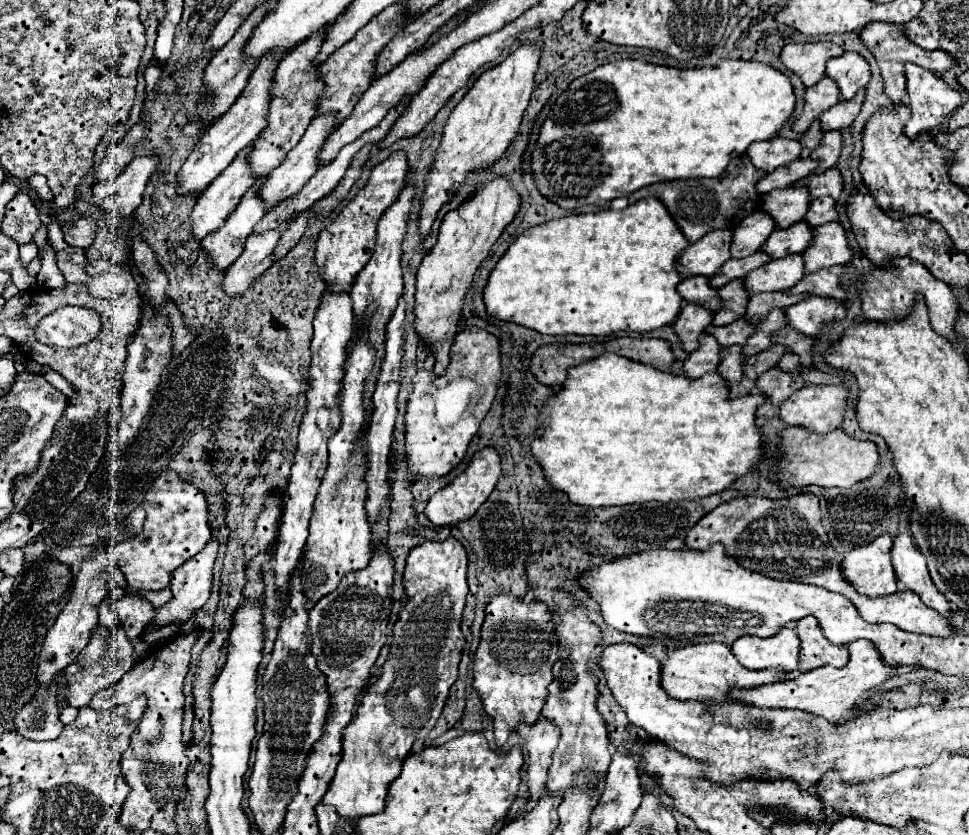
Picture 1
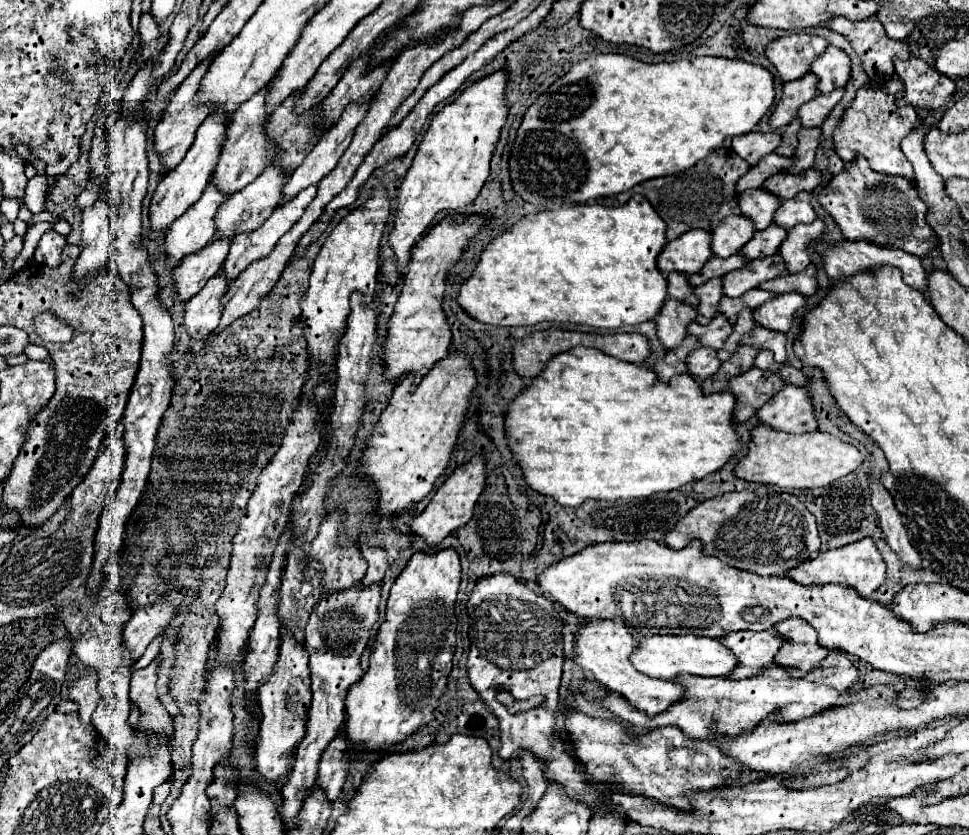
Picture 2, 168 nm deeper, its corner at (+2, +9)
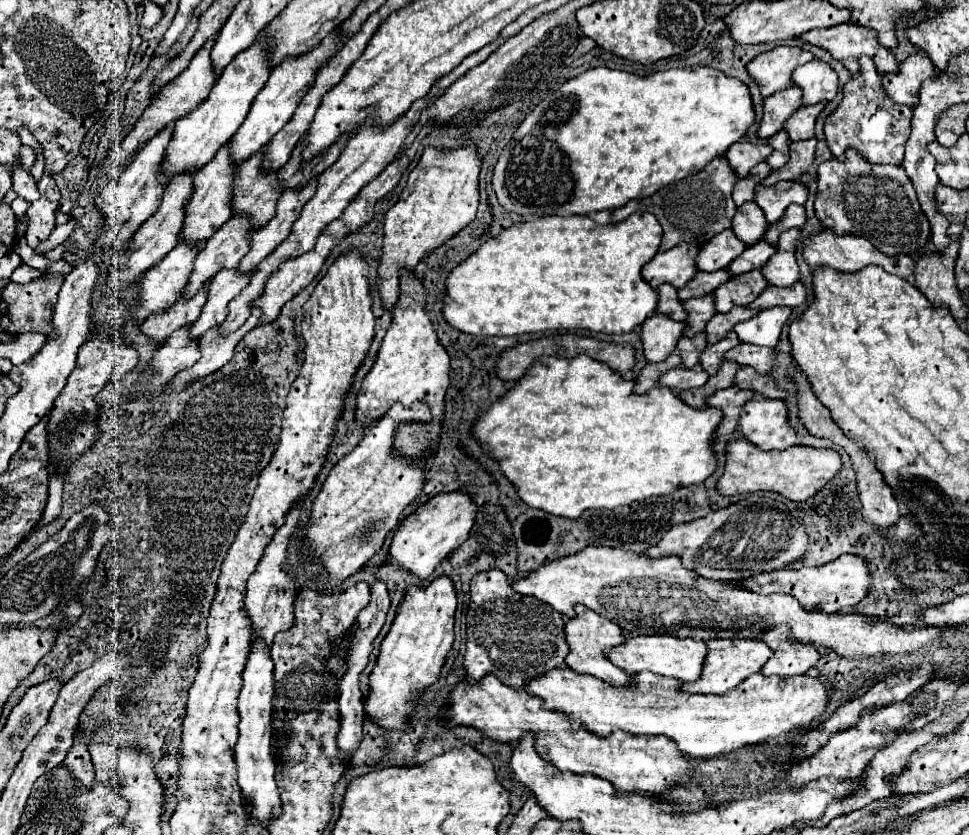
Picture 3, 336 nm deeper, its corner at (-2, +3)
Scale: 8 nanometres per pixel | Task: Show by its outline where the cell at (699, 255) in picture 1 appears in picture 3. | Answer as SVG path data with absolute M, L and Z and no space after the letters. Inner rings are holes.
M676 246L660 252L642 268L642 278L654 290L664 282L674 288L684 288L696 274L696 254L698 246Z

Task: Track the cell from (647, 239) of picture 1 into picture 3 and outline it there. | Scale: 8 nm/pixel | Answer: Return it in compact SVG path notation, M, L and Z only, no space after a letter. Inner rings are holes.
M634 212L632 216L628 216L624 222L620 224L606 224L606 226L598 226L592 218L588 216L544 216L544 218L536 218L530 222L522 222L522 224L514 224L506 230L502 230L496 238L486 240L474 254L470 254L462 264L458 264L446 278L446 294L444 294L444 306L442 306L442 314L446 318L446 322L464 334L474 334L474 336L516 336L516 334L524 334L524 332L542 332L542 330L590 330L590 332L606 332L606 334L626 334L632 332L636 326L640 326L646 318L650 318L656 310L656 302L658 302L658 294L654 288L650 288L642 276L640 270L642 266L658 252L662 240L662 230L660 224L656 222L656 218L648 212Z

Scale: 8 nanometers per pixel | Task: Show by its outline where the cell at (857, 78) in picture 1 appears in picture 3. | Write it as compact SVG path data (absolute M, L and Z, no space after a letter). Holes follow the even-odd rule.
M812 60L792 72L792 84L802 90L802 104L812 106L838 94L838 76L826 62Z

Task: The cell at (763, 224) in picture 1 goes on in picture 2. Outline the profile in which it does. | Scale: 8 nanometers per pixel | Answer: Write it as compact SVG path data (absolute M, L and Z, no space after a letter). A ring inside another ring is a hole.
M728 216L716 232L712 232L712 252L720 258L728 258L744 248L754 236L754 222L748 216Z

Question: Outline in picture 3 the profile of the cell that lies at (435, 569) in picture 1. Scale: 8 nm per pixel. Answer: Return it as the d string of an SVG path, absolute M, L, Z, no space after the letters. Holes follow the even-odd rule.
M446 576L436 578L426 588L408 588L404 602L398 608L396 620L382 642L380 656L370 674L370 696L366 712L374 722L388 730L404 730L408 714L416 706L416 696L426 686L438 680L440 668L454 640L454 610L456 592L452 580Z

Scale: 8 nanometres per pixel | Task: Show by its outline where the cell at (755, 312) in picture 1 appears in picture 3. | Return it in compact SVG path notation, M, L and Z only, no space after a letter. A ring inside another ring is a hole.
M734 306L728 314L714 314L712 320L706 326L706 336L710 342L716 342L720 338L724 338L724 334L728 334L740 320L746 320L750 316L754 316L758 310L750 310L750 308L738 308Z

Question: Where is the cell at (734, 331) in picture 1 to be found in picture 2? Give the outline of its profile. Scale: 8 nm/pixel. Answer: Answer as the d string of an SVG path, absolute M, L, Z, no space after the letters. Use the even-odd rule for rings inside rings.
M718 314L710 324L702 326L698 322L692 322L688 326L688 334L694 334L698 336L698 340L702 342L702 346L710 346L710 348L716 348L720 350L726 342L726 338L732 334L732 324L728 322L728 318L724 314Z

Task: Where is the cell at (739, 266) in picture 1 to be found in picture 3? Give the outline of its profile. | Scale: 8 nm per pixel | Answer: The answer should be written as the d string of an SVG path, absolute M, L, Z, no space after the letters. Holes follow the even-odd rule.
M716 270L716 272L698 272L682 290L678 290L678 298L684 302L688 298L698 298L712 294L718 286L730 280L730 274L726 270Z

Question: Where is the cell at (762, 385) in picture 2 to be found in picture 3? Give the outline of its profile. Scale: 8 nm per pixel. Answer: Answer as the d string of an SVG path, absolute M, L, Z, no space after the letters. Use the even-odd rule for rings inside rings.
M724 388L724 390L718 390L716 394L712 394L708 400L706 400L706 406L712 406L712 408L718 408L722 410L722 422L718 424L716 428L716 434L732 434L738 426L738 420L740 420L740 410L742 406L752 398L754 394L752 392L746 392L746 390L740 390L740 388Z

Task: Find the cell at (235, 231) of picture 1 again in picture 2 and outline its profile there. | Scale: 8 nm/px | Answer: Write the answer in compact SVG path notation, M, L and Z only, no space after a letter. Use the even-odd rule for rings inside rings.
M214 238L208 246L204 246L196 254L184 256L184 260L174 270L174 286L180 302L188 302L196 296L204 284L222 268L228 256L228 238Z

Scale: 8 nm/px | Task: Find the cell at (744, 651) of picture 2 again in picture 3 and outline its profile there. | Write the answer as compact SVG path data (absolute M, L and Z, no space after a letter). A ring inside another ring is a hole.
M730 638L730 640L710 640L706 642L708 654L704 660L702 674L696 682L682 684L680 690L686 694L724 694L744 682L750 674L760 672L766 660L772 656L772 650L760 640L742 640L742 638Z

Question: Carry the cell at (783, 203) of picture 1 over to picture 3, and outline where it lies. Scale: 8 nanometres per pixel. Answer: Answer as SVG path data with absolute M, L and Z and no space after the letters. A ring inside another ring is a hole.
M756 202L742 204L732 218L732 232L744 242L744 246L756 244L762 238L766 226L768 222L764 222L764 212L756 206Z

